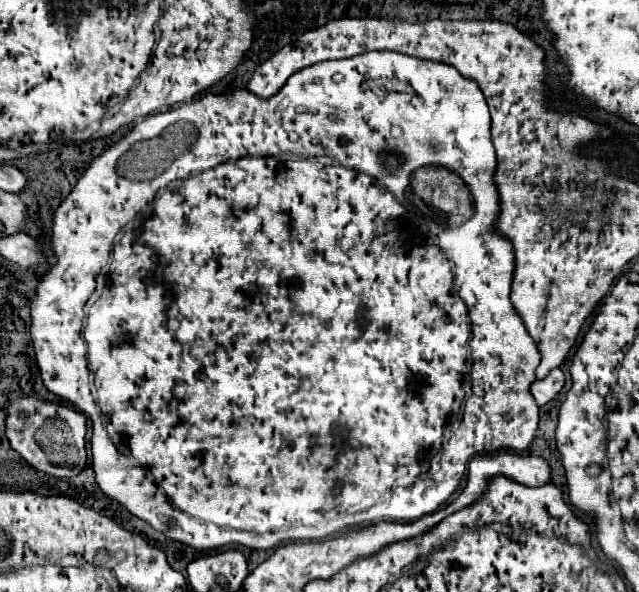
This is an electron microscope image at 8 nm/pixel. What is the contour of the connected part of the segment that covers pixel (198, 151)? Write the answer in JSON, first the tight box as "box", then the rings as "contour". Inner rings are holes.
{"box":[30,51,540,551],"contour":[[[368,51],[368,53],[364,53],[364,55],[358,55],[358,57],[352,57],[352,59],[342,59],[342,61],[322,61],[322,63],[318,63],[318,65],[312,65],[312,67],[306,67],[306,69],[302,69],[302,71],[298,71],[298,73],[294,73],[294,77],[290,77],[290,79],[288,79],[288,81],[286,81],[286,85],[284,85],[284,87],[282,87],[282,89],[280,89],[280,93],[278,93],[278,95],[274,95],[274,97],[270,97],[270,99],[258,99],[258,97],[256,97],[256,95],[252,95],[252,93],[250,93],[250,91],[236,91],[236,93],[234,93],[234,95],[230,95],[230,97],[222,97],[222,95],[206,95],[206,97],[202,97],[202,99],[200,99],[200,101],[196,101],[196,103],[190,103],[190,105],[184,105],[184,107],[178,107],[178,109],[172,109],[172,111],[168,111],[168,113],[164,113],[164,123],[162,123],[162,113],[156,113],[156,115],[152,115],[152,117],[148,117],[148,119],[144,119],[144,121],[142,121],[142,123],[138,123],[138,125],[136,125],[136,127],[134,127],[134,129],[132,129],[132,131],[130,131],[130,133],[128,133],[128,135],[126,135],[126,137],[122,137],[122,139],[120,139],[120,141],[118,141],[118,143],[116,143],[116,145],[114,145],[114,147],[110,147],[110,149],[106,149],[106,151],[104,151],[104,153],[102,153],[102,155],[100,155],[100,157],[96,157],[96,159],[94,159],[94,161],[92,161],[92,163],[90,163],[90,167],[88,167],[88,169],[86,169],[86,171],[84,171],[84,175],[82,175],[82,177],[80,177],[80,179],[78,179],[78,183],[76,183],[76,187],[74,187],[74,189],[72,189],[72,193],[70,193],[70,195],[68,195],[68,197],[66,197],[66,199],[64,199],[64,201],[62,201],[62,205],[60,205],[60,207],[58,207],[58,209],[56,209],[56,213],[54,213],[54,227],[52,227],[52,249],[54,249],[54,253],[56,253],[56,257],[58,257],[58,263],[56,263],[56,265],[54,265],[54,267],[52,267],[52,269],[50,269],[50,271],[48,271],[48,273],[46,273],[46,275],[44,275],[44,277],[42,277],[42,283],[40,283],[40,285],[38,285],[38,291],[36,291],[36,299],[34,299],[34,301],[32,301],[32,327],[30,327],[30,333],[32,333],[32,343],[34,343],[34,351],[36,351],[36,361],[38,361],[38,369],[40,369],[40,375],[42,375],[42,381],[44,381],[44,385],[46,385],[46,389],[48,389],[48,391],[52,391],[52,393],[54,393],[54,395],[56,395],[56,397],[60,397],[60,399],[62,399],[62,401],[68,401],[68,403],[70,403],[70,405],[74,405],[74,407],[76,407],[76,409],[78,409],[78,411],[82,411],[82,413],[84,413],[84,415],[86,415],[86,417],[88,417],[88,419],[90,419],[90,421],[92,421],[92,469],[94,469],[94,473],[96,473],[96,483],[98,483],[98,487],[100,487],[100,489],[102,489],[102,491],[104,491],[104,495],[106,495],[106,497],[110,497],[110,499],[114,499],[114,501],[118,501],[118,503],[120,503],[120,505],[122,505],[122,507],[124,507],[124,509],[128,509],[128,511],[130,511],[130,513],[132,513],[132,515],[136,515],[136,517],[140,517],[140,519],[142,519],[142,521],[146,521],[146,523],[148,523],[148,525],[150,525],[150,527],[154,527],[154,529],[156,529],[156,531],[160,531],[160,533],[164,533],[164,535],[166,535],[166,537],[170,537],[170,539],[172,539],[172,541],[180,541],[180,543],[184,543],[184,545],[188,545],[188,547],[194,547],[194,549],[198,549],[198,551],[206,551],[206,549],[216,549],[216,547],[224,547],[224,545],[230,545],[230,543],[240,543],[240,545],[246,545],[246,547],[252,547],[252,549],[272,549],[272,547],[276,547],[276,545],[282,545],[282,543],[286,543],[286,541],[304,541],[304,539],[306,539],[306,541],[322,541],[322,540],[325,540],[325,539],[328,539],[328,538],[331,538],[331,537],[333,537],[333,536],[334,536],[334,535],[337,535],[337,533],[344,533],[344,531],[348,531],[348,529],[352,529],[352,527],[354,527],[354,525],[370,525],[370,523],[378,523],[378,521],[388,521],[388,519],[392,519],[392,521],[414,521],[414,519],[420,519],[420,517],[422,517],[422,515],[426,515],[426,513],[434,513],[434,511],[436,511],[436,509],[438,509],[438,507],[440,507],[440,505],[444,505],[444,503],[446,503],[446,501],[448,501],[448,499],[450,499],[450,495],[452,495],[452,493],[454,493],[454,491],[456,491],[456,487],[458,487],[458,485],[460,485],[460,481],[462,481],[462,475],[464,475],[464,471],[466,471],[466,467],[468,467],[468,461],[470,461],[470,457],[474,457],[474,455],[480,455],[480,453],[492,453],[492,451],[500,451],[500,449],[504,449],[504,451],[526,451],[526,449],[528,449],[528,447],[530,447],[530,443],[532,443],[532,439],[534,439],[534,433],[536,433],[536,429],[538,429],[538,405],[536,405],[536,401],[534,401],[534,397],[532,397],[532,393],[530,393],[530,385],[532,385],[532,381],[534,381],[534,379],[536,379],[536,375],[534,375],[534,369],[536,369],[536,367],[538,367],[538,363],[540,363],[540,353],[538,353],[538,347],[536,347],[536,343],[534,343],[534,341],[532,341],[532,337],[530,337],[530,335],[528,335],[528,333],[526,333],[526,327],[524,327],[524,325],[522,325],[522,321],[520,321],[520,317],[518,317],[518,315],[516,315],[516,311],[514,311],[514,307],[512,307],[512,303],[510,303],[510,297],[508,297],[508,295],[510,295],[510,283],[512,283],[512,273],[514,273],[514,251],[512,251],[512,247],[510,247],[510,241],[508,241],[508,239],[504,239],[504,237],[500,237],[500,235],[496,235],[496,233],[494,233],[494,229],[492,229],[492,223],[494,223],[494,221],[496,221],[496,215],[498,215],[498,209],[500,209],[500,207],[498,207],[498,191],[496,191],[496,185],[494,185],[494,181],[492,181],[492,175],[494,175],[494,169],[496,169],[496,157],[494,157],[494,155],[496,155],[496,153],[494,153],[494,147],[492,147],[492,141],[490,141],[490,113],[488,113],[488,105],[486,105],[486,99],[484,99],[484,95],[482,95],[482,91],[480,91],[480,87],[478,87],[478,85],[476,85],[476,81],[472,81],[472,79],[466,79],[466,77],[462,77],[462,75],[460,75],[460,73],[458,73],[458,71],[456,71],[456,69],[454,69],[454,67],[450,67],[450,65],[446,65],[446,63],[438,63],[438,61],[426,61],[426,59],[416,59],[416,57],[410,57],[410,55],[402,55],[402,53],[394,53],[394,51]],[[386,153],[394,153],[394,155],[396,155],[396,157],[400,157],[400,161],[398,161],[398,167],[396,167],[396,171],[390,171],[390,169],[388,169],[388,167],[386,167],[386,165],[384,165],[384,155],[386,155]],[[424,165],[440,165],[440,167],[446,167],[446,169],[450,169],[450,171],[454,171],[454,173],[458,173],[458,175],[460,175],[460,177],[462,177],[462,179],[464,179],[464,181],[466,181],[466,185],[468,185],[468,187],[470,187],[470,193],[472,193],[472,197],[474,197],[474,215],[472,215],[472,217],[470,217],[470,219],[466,219],[466,221],[458,221],[458,217],[452,217],[452,215],[446,215],[446,213],[444,213],[444,211],[442,211],[442,209],[438,209],[438,207],[437,207],[437,209],[436,209],[436,215],[435,215],[435,218],[434,218],[434,220],[435,220],[435,222],[436,222],[436,223],[434,223],[434,221],[414,221],[414,225],[416,225],[416,227],[402,227],[402,219],[406,219],[406,217],[408,217],[408,209],[406,209],[406,207],[404,207],[404,201],[406,201],[406,197],[404,197],[404,191],[406,191],[406,187],[408,187],[408,185],[410,185],[410,187],[411,187],[411,191],[412,191],[412,199],[413,199],[413,205],[414,205],[414,207],[415,207],[415,208],[416,208],[416,209],[420,209],[420,211],[432,211],[432,217],[434,217],[434,205],[428,205],[428,203],[424,203],[424,199],[422,199],[422,197],[420,197],[420,195],[416,195],[416,193],[414,193],[414,187],[412,187],[412,177],[411,177],[411,182],[410,182],[410,175],[412,175],[412,173],[413,173],[413,175],[414,175],[414,171],[416,171],[416,169],[418,169],[418,167],[424,167]],[[380,187],[384,187],[384,189],[388,189],[388,191],[390,191],[390,193],[380,193]],[[94,289],[96,289],[96,293],[98,293],[98,295],[96,295],[96,299],[94,299],[94,301],[90,301],[90,305],[88,305],[88,309],[86,309],[86,313],[88,313],[88,315],[85,315],[85,312],[84,312],[84,307],[86,307],[86,301],[88,301],[88,299],[90,299],[90,293],[94,293]],[[97,378],[98,378],[98,379],[99,379],[99,378],[100,378],[100,383],[94,383],[94,380],[95,380],[95,379],[97,379]]]}

